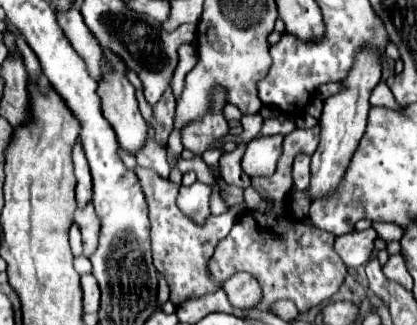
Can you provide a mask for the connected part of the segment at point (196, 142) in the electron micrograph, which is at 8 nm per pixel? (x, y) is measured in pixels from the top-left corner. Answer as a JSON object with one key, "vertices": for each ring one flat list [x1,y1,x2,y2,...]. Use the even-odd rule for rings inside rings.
{"vertices":[[216,87,214,89,214,103,210,107,210,113,202,121,190,123,182,131,182,143,186,149,190,149,194,155,202,155,208,149,214,149,216,141,228,135,230,127,226,119,222,117,222,107,224,107,224,89]]}

